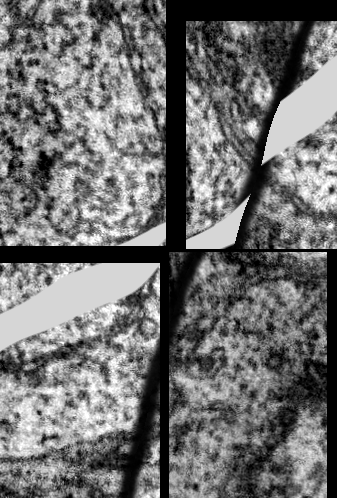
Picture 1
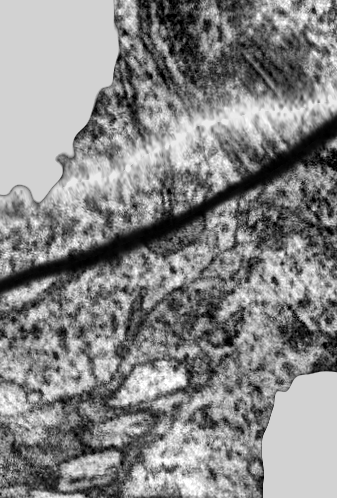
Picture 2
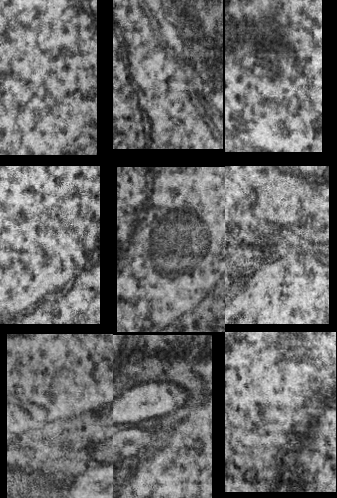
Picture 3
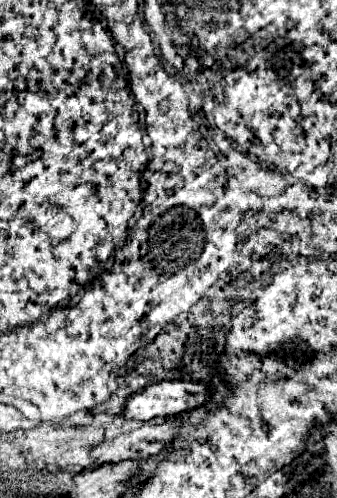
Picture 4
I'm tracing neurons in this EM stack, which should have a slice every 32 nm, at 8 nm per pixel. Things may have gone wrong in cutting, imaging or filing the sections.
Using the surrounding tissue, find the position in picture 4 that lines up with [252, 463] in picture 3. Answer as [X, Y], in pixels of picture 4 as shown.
[253, 470]

